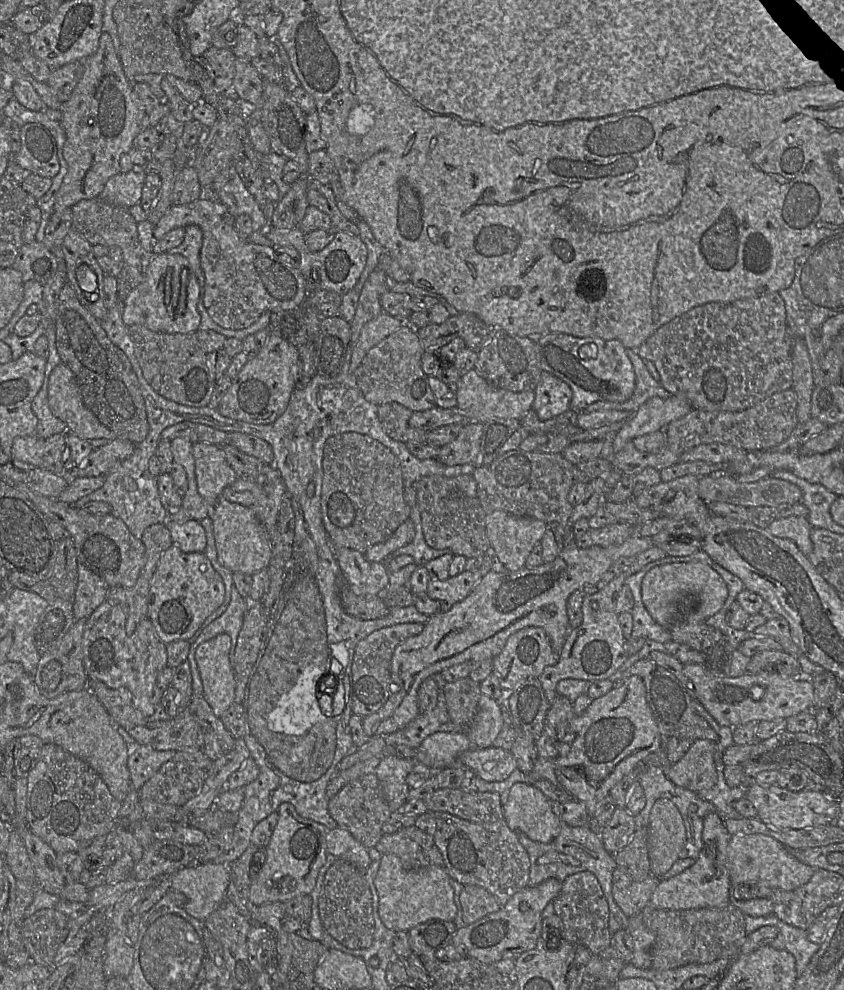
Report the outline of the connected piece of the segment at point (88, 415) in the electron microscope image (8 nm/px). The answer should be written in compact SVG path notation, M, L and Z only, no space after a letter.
M62 362L50 374L48 403L52 413L67 425L67 431L80 439L115 439L115 434L85 405L74 373Z

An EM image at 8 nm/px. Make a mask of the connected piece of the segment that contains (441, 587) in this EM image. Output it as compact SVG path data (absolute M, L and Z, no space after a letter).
M464 570L446 580L433 580L428 583L428 596L440 603L440 612L449 611L452 606L465 599L482 579L479 570Z

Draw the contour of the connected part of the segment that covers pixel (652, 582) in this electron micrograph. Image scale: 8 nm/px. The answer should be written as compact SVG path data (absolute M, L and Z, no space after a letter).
M676 562L651 569L642 580L641 596L645 608L654 621L669 629L683 608L685 611L694 610L702 619L715 615L728 597L728 587L721 575L706 563Z

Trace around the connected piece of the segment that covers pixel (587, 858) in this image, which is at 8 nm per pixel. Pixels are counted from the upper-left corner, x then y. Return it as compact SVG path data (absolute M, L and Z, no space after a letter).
M560 819L559 835L549 843L533 841L524 833L517 832L519 842L530 858L529 886L537 886L549 878L563 882L568 876L582 872L592 872L600 883L609 907L609 931L611 936L619 930L627 930L629 918L624 914L612 895L612 877L617 866L614 854L603 846L600 834L594 833L588 826L572 827Z

